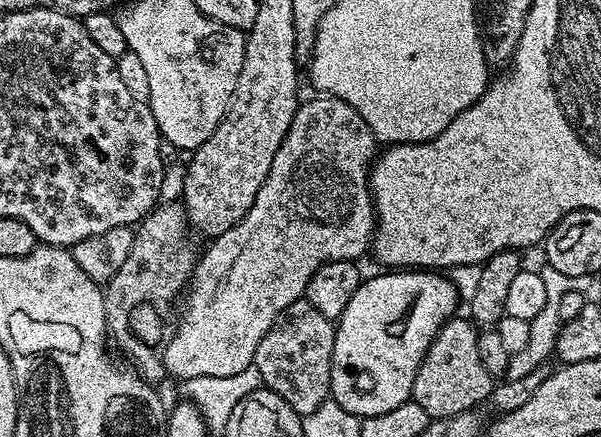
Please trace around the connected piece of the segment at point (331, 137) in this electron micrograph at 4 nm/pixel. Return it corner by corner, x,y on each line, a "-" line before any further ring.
329,97
314,98
318,99
310,99
307,103
305,100
299,106
296,117
292,117
292,125
288,129
280,149
276,149
276,157
272,157
272,169
268,169
268,177
264,177
264,185
260,185
260,193
256,193
256,201
252,201
252,209
248,209
248,213
244,213
242,220
232,229
228,229
228,233
217,235
209,244
210,248
206,252
203,250
199,254
198,261
194,264
194,273
190,276
188,290
184,295
186,304
183,307
181,304
180,318
177,320
172,334
167,338
162,352
162,362
167,376
175,375
179,381
192,377
232,377
232,373
240,373
240,369
248,369
254,362
256,345
260,345
264,333
268,333
268,329
272,329
272,325
284,313
284,309
288,309
288,305
292,305
305,296
308,281
312,279
312,273
316,273
316,269
320,269
320,265
345,259
358,261
361,260
360,257
365,251
367,254
371,250
376,230
374,197
370,194
370,169
376,158
374,134
372,129
368,129
364,117
360,117
360,113
356,113
356,109
352,109
352,105

